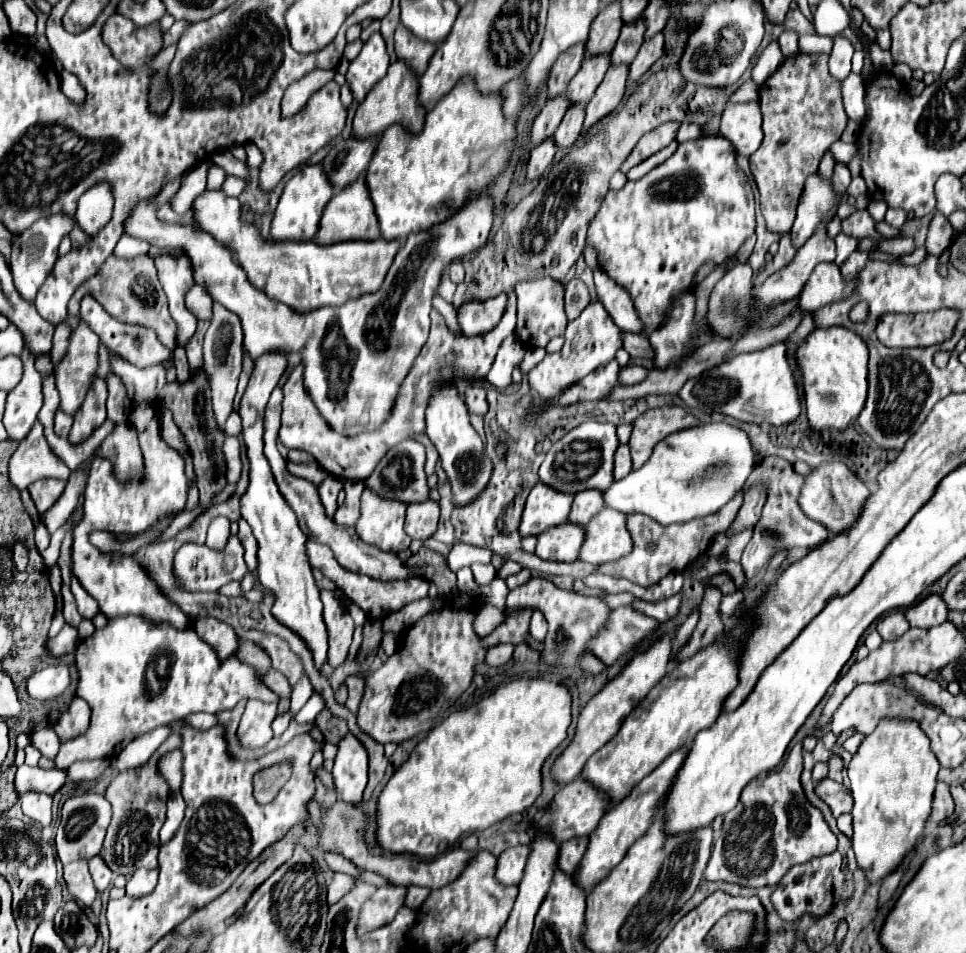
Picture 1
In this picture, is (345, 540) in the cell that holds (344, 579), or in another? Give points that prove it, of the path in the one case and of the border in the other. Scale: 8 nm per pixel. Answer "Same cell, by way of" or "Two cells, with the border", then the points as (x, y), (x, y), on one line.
Two cells, with the border (309, 539), (329, 546), (336, 560), (344, 568), (371, 576), (376, 580), (399, 580), (414, 576)

